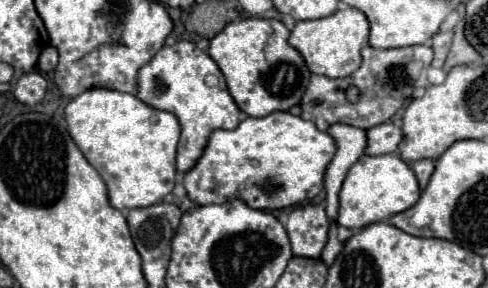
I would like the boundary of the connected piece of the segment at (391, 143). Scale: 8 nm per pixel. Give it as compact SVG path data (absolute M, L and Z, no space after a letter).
M383 122L379 126L373 126L367 130L367 154L379 156L379 154L397 154L397 146L403 138L401 128L393 122Z

